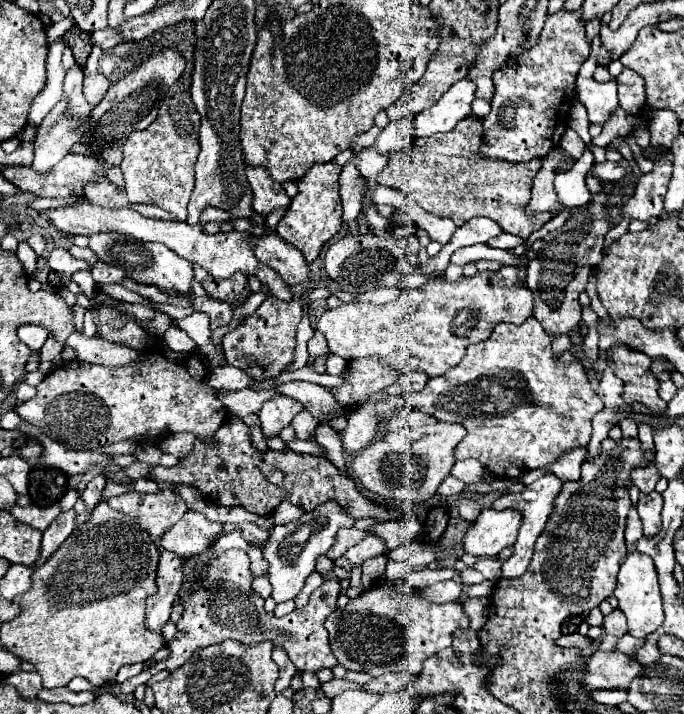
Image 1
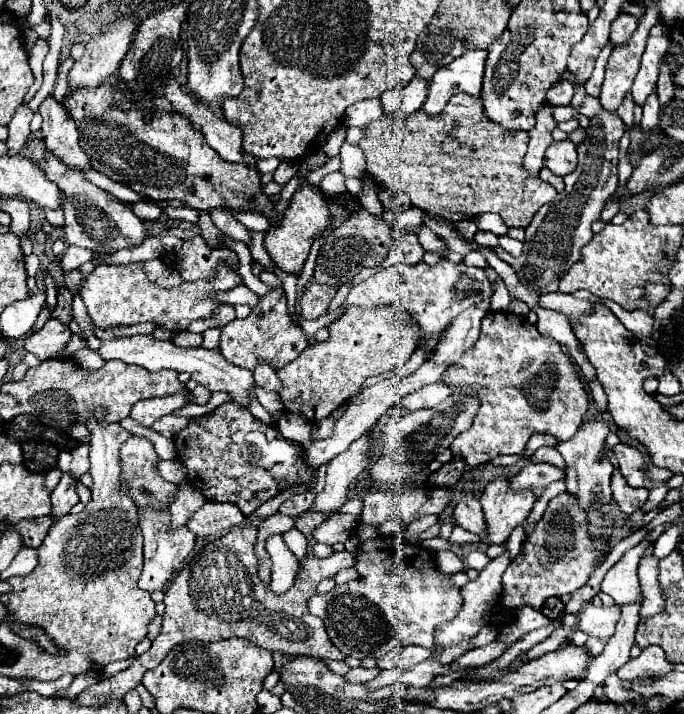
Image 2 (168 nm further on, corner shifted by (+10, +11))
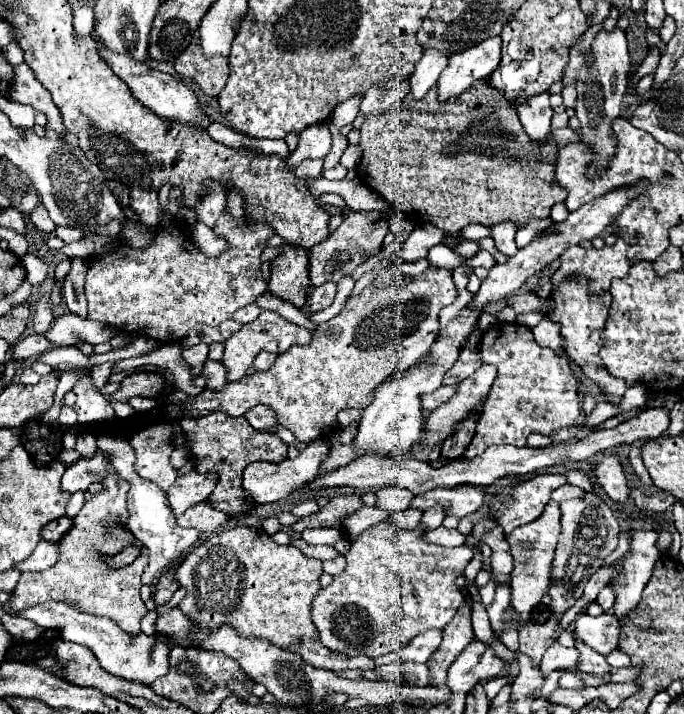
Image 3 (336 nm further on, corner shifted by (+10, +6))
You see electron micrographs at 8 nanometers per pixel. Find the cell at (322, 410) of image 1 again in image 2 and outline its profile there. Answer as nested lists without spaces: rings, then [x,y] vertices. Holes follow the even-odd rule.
[[[132,335],[132,337],[116,337],[112,341],[102,341],[96,353],[106,361],[118,359],[124,363],[140,365],[148,371],[162,371],[162,369],[174,369],[178,373],[188,371],[196,383],[208,387],[210,391],[228,391],[238,405],[242,407],[248,405],[248,391],[252,389],[252,371],[228,363],[218,351],[210,351],[204,347],[182,349],[176,347],[172,341],[156,341],[154,337],[146,337],[146,335]]]

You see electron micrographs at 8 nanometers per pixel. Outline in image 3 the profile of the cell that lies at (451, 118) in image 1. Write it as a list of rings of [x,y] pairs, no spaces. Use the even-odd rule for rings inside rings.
[[[494,36],[450,56],[448,68],[440,74],[438,80],[438,100],[444,102],[456,98],[464,90],[468,90],[472,82],[490,78],[502,58],[500,46],[500,36]]]

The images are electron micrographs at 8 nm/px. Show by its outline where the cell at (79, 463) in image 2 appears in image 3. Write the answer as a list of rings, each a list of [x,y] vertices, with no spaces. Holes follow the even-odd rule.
[[[90,432],[80,434],[80,436],[78,436],[78,442],[76,442],[76,450],[78,450],[80,456],[84,456],[84,458],[94,456],[94,452],[96,452],[96,438],[94,438],[94,434],[90,434]]]

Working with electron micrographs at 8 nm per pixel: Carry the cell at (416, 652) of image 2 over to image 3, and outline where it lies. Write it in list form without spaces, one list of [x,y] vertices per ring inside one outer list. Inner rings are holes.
[[[426,630],[426,634],[418,634],[412,644],[402,650],[402,662],[426,662],[440,642],[442,630]]]

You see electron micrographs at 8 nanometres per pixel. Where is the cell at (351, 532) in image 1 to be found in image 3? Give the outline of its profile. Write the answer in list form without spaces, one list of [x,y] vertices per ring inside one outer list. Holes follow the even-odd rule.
[[[314,528],[302,534],[302,540],[308,544],[326,544],[326,546],[334,546],[340,538],[342,538],[342,532],[336,528]]]

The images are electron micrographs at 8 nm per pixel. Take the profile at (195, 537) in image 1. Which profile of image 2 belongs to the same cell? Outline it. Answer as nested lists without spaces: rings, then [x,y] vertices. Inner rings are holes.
[[[180,485],[178,487],[178,495],[176,495],[176,501],[170,505],[168,513],[170,513],[170,525],[168,529],[174,531],[174,529],[180,529],[186,525],[186,521],[190,521],[190,517],[206,503],[206,497],[190,487],[190,485]]]

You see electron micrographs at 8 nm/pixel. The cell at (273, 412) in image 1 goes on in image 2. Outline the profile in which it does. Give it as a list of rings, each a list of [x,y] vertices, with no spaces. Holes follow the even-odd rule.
[[[258,363],[258,367],[254,369],[254,381],[258,387],[262,387],[264,391],[274,391],[278,393],[278,389],[282,387],[282,381],[278,381],[278,375],[272,367],[268,367],[266,363]]]

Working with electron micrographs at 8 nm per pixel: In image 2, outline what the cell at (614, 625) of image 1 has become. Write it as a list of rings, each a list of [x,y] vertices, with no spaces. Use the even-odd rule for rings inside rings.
[[[588,605],[578,615],[578,627],[592,637],[600,637],[600,639],[608,641],[608,637],[614,633],[618,617],[620,617],[618,605],[612,605],[612,607],[608,607],[608,605],[602,605],[602,607]]]

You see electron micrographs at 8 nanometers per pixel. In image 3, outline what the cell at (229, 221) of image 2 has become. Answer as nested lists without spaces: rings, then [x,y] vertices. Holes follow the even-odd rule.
[[[206,182],[206,194],[202,196],[202,204],[194,208],[198,222],[204,222],[206,226],[214,226],[216,218],[220,218],[222,210],[226,208],[226,194],[224,186],[220,182]]]

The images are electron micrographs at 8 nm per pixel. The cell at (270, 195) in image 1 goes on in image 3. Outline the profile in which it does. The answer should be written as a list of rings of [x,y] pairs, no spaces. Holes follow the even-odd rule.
[[[102,44],[98,46],[98,50],[100,50],[102,60],[112,68],[112,72],[122,82],[126,82],[126,86],[130,88],[130,92],[134,94],[134,98],[138,98],[142,104],[146,104],[160,118],[170,118],[170,120],[178,120],[178,122],[186,122],[186,124],[198,124],[202,128],[206,128],[212,122],[212,118],[208,118],[202,112],[202,108],[198,106],[198,98],[192,94],[192,90],[184,82],[178,82],[178,80],[174,80],[172,76],[168,76],[164,72],[152,70],[152,68],[148,68],[148,64],[130,58],[128,54],[112,52],[112,50],[108,50]]]

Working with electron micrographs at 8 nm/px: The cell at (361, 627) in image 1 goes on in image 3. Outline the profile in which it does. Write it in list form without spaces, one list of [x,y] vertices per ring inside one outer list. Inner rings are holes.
[[[384,520],[360,536],[356,536],[350,544],[350,550],[344,554],[346,568],[342,574],[334,576],[332,584],[322,588],[312,602],[312,622],[316,626],[320,642],[346,656],[356,656],[360,652],[370,658],[394,652],[404,648],[414,636],[430,628],[444,628],[458,606],[464,602],[462,592],[454,584],[458,576],[462,576],[464,568],[472,560],[472,546],[462,544],[458,548],[444,548],[426,544],[422,536],[426,534],[424,524],[418,524],[414,530],[400,530],[390,520]]]

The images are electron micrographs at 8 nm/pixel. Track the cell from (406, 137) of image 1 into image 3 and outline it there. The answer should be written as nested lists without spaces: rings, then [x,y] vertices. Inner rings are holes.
[[[424,50],[422,60],[416,64],[414,74],[410,76],[410,92],[414,98],[424,98],[428,94],[446,68],[446,62],[446,54],[438,54],[438,50]]]

